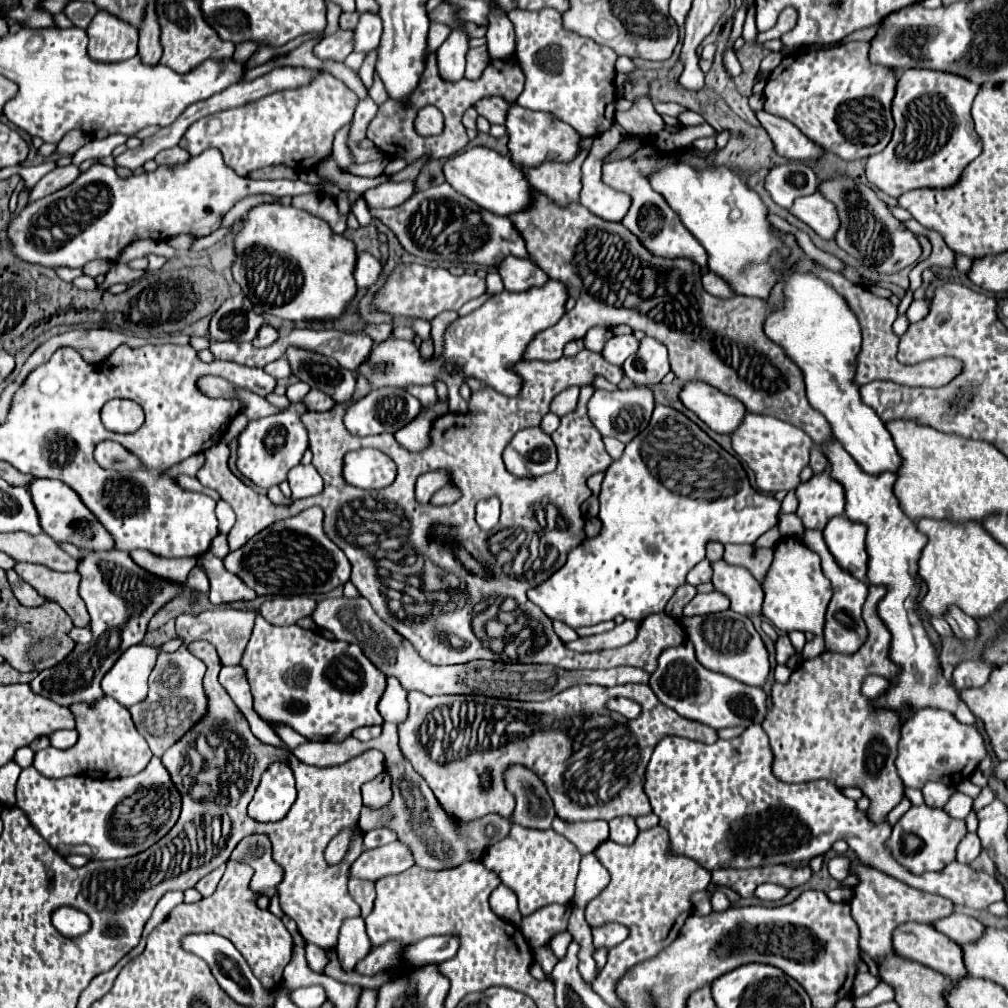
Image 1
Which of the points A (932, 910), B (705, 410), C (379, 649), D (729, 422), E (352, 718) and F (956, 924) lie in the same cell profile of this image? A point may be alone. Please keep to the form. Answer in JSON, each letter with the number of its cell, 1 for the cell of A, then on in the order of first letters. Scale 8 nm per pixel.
{"A":1,"B":2,"C":3,"D":2,"E":4,"F":5}

